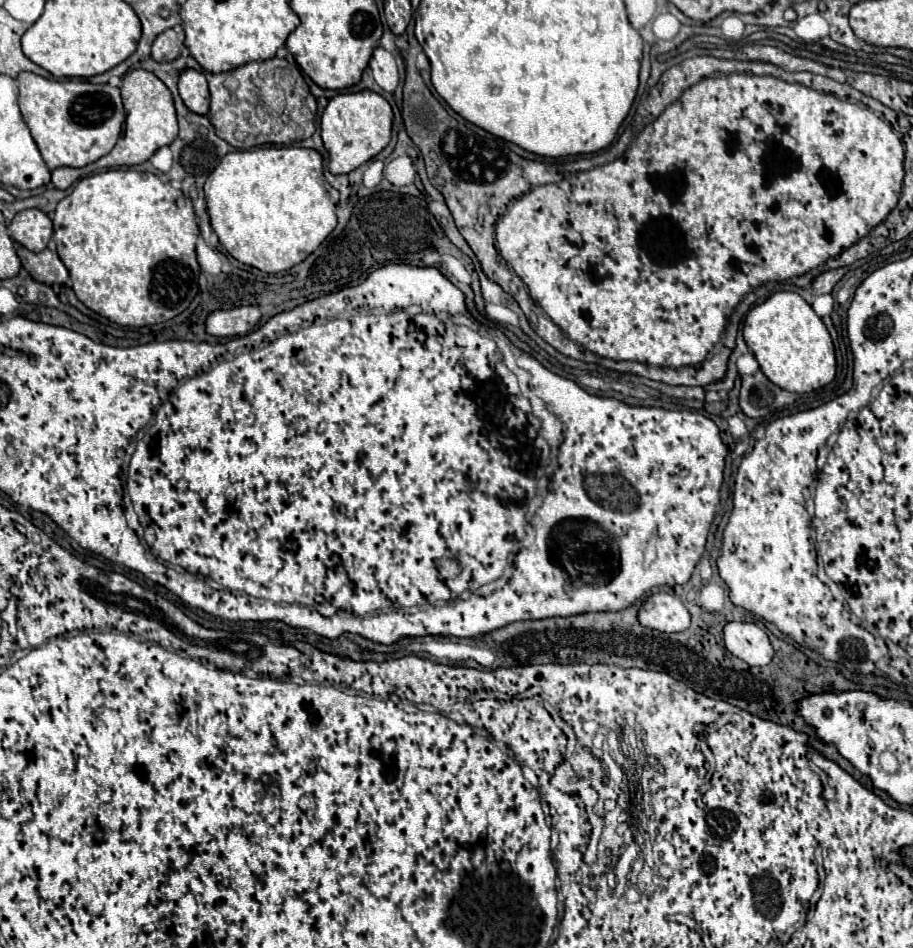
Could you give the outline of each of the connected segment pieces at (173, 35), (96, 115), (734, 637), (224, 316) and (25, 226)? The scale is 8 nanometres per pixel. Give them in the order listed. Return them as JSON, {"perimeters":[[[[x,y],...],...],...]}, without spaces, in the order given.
{"perimeters":[[[[174,28],[164,30],[152,44],[152,58],[156,62],[172,62],[180,56],[180,42],[178,32]]],[[[32,72],[18,74],[18,88],[22,116],[50,170],[58,166],[82,168],[114,148],[124,122],[118,88],[84,80],[50,80]]],[[[728,622],[724,626],[724,642],[728,652],[750,666],[766,666],[774,654],[766,632],[754,622]]],[[[242,306],[230,310],[210,312],[206,318],[206,332],[216,338],[242,336],[248,334],[260,320],[260,310],[256,306]]],[[[30,208],[18,212],[10,222],[8,230],[18,244],[32,252],[40,252],[48,246],[52,238],[52,220],[42,210]]]]}

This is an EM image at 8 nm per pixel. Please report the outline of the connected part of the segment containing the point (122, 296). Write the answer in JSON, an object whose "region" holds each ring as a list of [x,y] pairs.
{"region":[[[106,170],[82,178],[54,214],[54,242],[66,264],[78,300],[96,314],[120,326],[150,326],[166,322],[188,308],[198,294],[200,266],[196,262],[198,224],[190,198],[150,172]]]}

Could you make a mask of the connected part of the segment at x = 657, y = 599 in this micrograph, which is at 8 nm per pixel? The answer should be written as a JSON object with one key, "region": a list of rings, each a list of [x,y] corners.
{"region":[[[656,592],[638,610],[640,624],[660,632],[682,632],[690,626],[690,612],[670,592]]]}

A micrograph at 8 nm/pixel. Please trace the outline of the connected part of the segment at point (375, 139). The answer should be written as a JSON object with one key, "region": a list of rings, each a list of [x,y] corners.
{"region":[[[372,90],[338,94],[324,108],[320,120],[320,132],[322,132],[324,148],[328,150],[330,172],[348,174],[388,146],[392,132],[392,108],[386,98],[382,98]]]}

